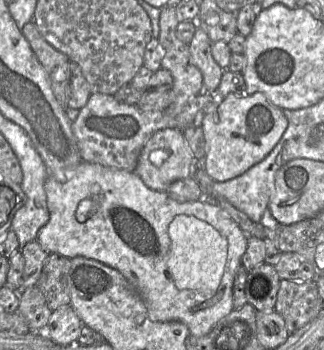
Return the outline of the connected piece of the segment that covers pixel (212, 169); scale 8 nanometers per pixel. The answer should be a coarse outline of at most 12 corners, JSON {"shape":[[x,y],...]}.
{"shape":[[264,94],[227,95],[201,121],[202,169],[242,175],[287,126]]}

